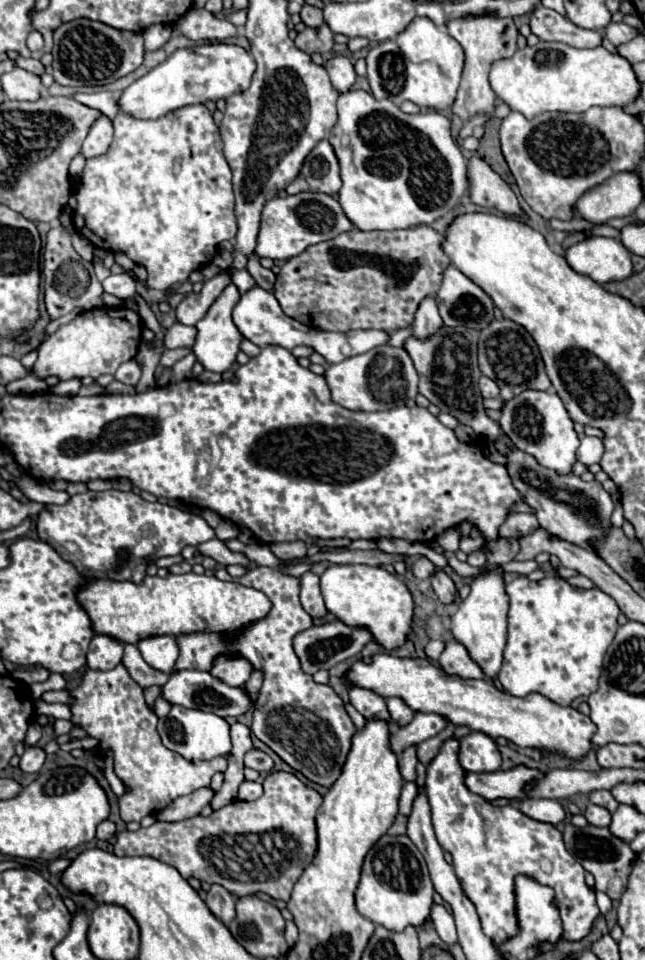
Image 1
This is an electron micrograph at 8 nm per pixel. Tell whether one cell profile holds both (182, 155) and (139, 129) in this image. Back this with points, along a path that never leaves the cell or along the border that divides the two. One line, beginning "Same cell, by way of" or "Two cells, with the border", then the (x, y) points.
Same cell, by way of (161, 142)

